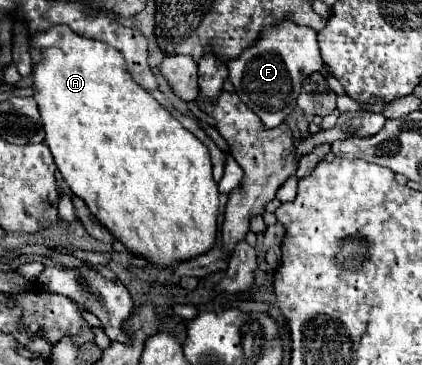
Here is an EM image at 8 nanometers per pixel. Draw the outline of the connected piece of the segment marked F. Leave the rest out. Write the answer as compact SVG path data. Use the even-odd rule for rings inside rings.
M288 19L266 25L250 47L228 61L230 81L234 83L236 93L242 101L246 101L248 107L252 107L252 111L256 111L266 127L276 127L290 115L290 111L296 107L300 83L306 75L320 71L322 67L324 61L320 57L316 31Z

